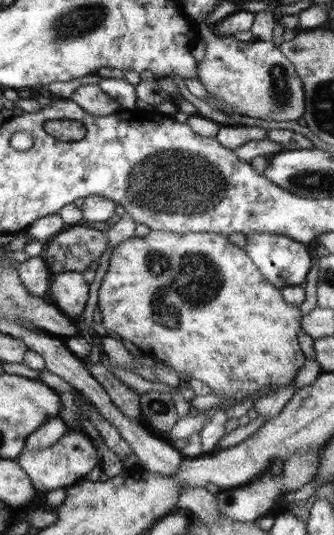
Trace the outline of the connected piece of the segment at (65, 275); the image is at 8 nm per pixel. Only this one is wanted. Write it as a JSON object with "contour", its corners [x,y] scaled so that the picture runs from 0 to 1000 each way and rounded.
{"contour":[[[195,507],[171,510],[150,525],[147,544],[159,555],[162,572],[171,574],[195,591],[222,596],[249,587],[266,553],[269,533],[254,527],[246,508]]]}

